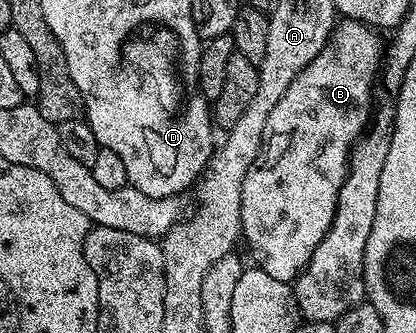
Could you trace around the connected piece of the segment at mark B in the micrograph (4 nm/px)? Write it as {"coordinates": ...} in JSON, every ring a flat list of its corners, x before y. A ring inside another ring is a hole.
{"coordinates":[[342,19,325,48,287,86,287,94,279,98,275,110,267,117,261,149,255,162,251,162,251,170,247,170,247,178,243,178,241,234,257,259,256,267,271,274,271,278,296,280,331,226,337,195,349,171,349,149,371,120,373,83,378,83,383,63,381,36,378,29,359,20]]}

